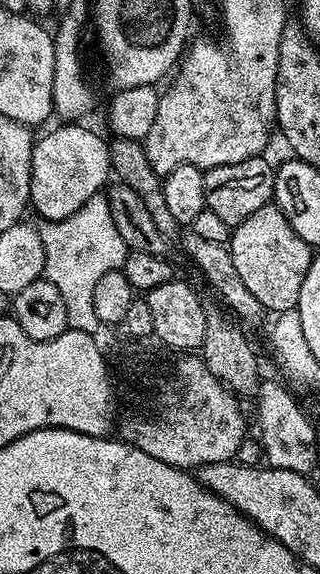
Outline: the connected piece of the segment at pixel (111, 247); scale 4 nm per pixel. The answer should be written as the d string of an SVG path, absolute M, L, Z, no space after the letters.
M100 192L90 196L73 215L60 222L45 221L39 232L46 252L43 277L62 292L69 327L95 335L102 323L94 312L94 288L106 272L121 269L130 253L122 236L118 236L118 228L114 228L114 216L110 216L107 197Z

